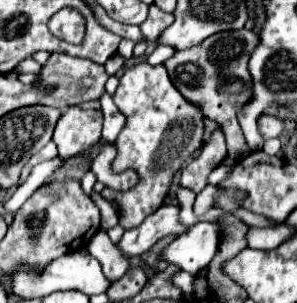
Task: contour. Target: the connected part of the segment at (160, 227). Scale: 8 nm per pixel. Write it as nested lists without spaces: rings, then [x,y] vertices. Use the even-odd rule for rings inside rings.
[[[160,207],[148,215],[138,227],[126,229],[118,247],[124,255],[136,257],[146,253],[156,241],[186,233],[188,227],[180,223],[180,207]]]

